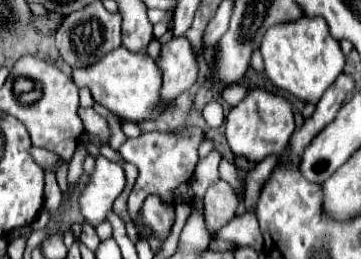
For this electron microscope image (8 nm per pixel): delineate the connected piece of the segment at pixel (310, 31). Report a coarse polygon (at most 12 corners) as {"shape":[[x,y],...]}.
{"shape":[[323,17],[263,35],[275,87],[313,105],[345,67]]}

